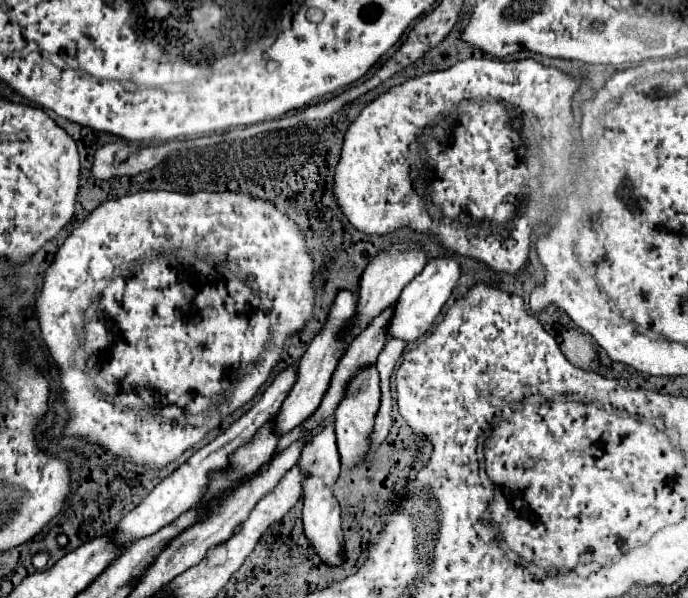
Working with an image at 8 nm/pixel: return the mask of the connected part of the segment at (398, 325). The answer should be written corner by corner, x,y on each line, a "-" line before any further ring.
444,256
444,258
432,258
424,266
424,270
402,290
400,300
396,304
396,312
392,316
388,336
398,336
400,340
416,342
436,320
442,306
450,298
456,282
460,278
460,262
456,256

